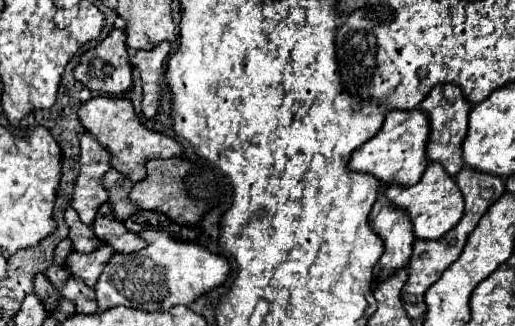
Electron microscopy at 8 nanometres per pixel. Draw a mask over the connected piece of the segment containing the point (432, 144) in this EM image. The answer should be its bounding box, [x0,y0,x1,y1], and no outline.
[420,83,470,175]

